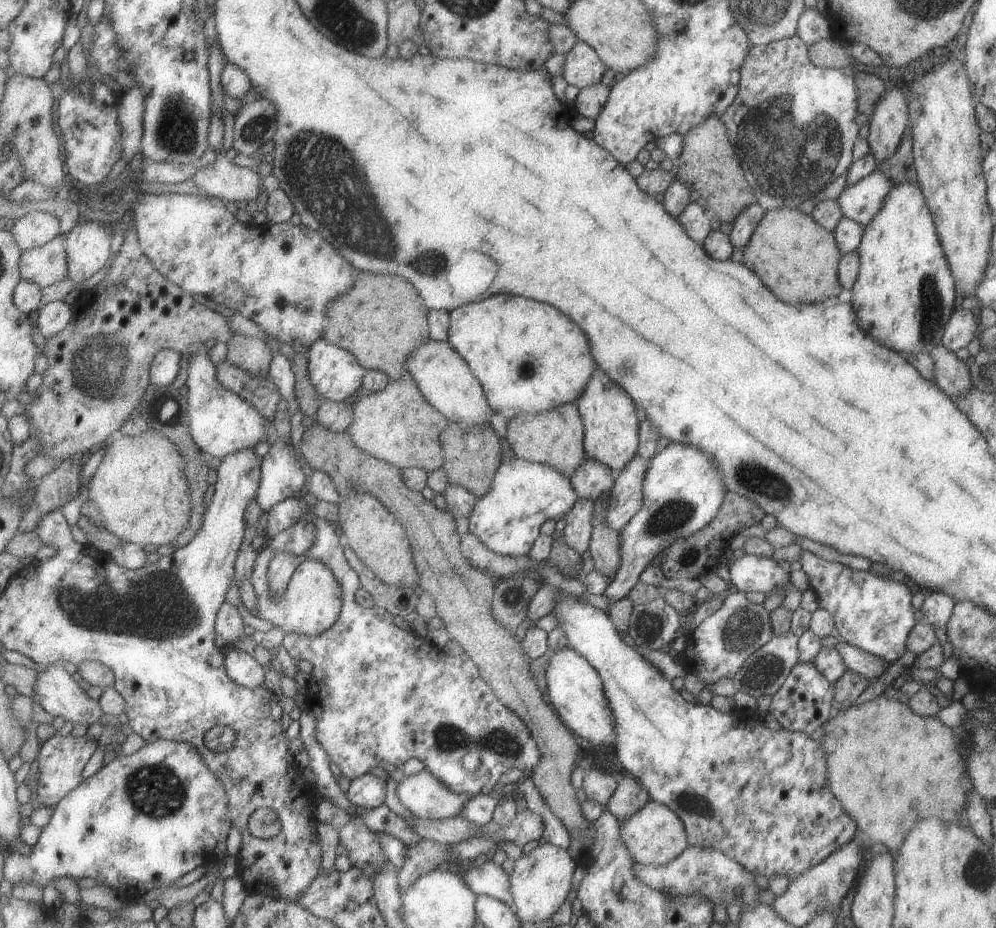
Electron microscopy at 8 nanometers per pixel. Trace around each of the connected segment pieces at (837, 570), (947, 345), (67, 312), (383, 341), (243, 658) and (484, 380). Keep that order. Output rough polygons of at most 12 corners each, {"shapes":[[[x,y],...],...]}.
{"shapes":[[[801,551],[840,638],[893,664],[915,624],[891,576]],[[956,309],[947,319],[940,343],[954,352],[977,332],[969,309]],[[62,300],[47,303],[37,327],[45,339],[61,334],[75,318]],[[358,270],[323,338],[403,380],[431,339],[410,280]],[[228,646],[229,676],[245,688],[261,688],[265,668],[255,656]],[[497,294],[450,343],[507,422],[576,403],[595,362],[555,306]]]}

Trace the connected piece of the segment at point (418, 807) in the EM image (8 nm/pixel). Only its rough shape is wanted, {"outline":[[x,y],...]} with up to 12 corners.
{"outline":[[429,769],[404,777],[396,792],[414,816],[455,818],[471,798]]}

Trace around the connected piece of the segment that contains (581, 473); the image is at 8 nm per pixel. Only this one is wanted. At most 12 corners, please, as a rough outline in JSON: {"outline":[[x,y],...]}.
{"outline":[[585,457],[572,478],[579,500],[609,494],[615,473]]}

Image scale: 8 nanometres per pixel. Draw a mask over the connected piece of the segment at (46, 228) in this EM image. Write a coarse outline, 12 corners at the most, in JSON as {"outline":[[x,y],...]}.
{"outline":[[31,210],[11,230],[24,251],[61,235],[59,213]]}

